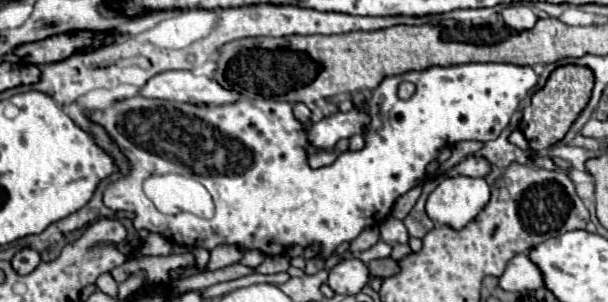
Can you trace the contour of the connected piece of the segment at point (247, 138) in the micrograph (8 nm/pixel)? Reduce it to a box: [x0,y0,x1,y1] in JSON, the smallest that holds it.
[92,63,538,257]

